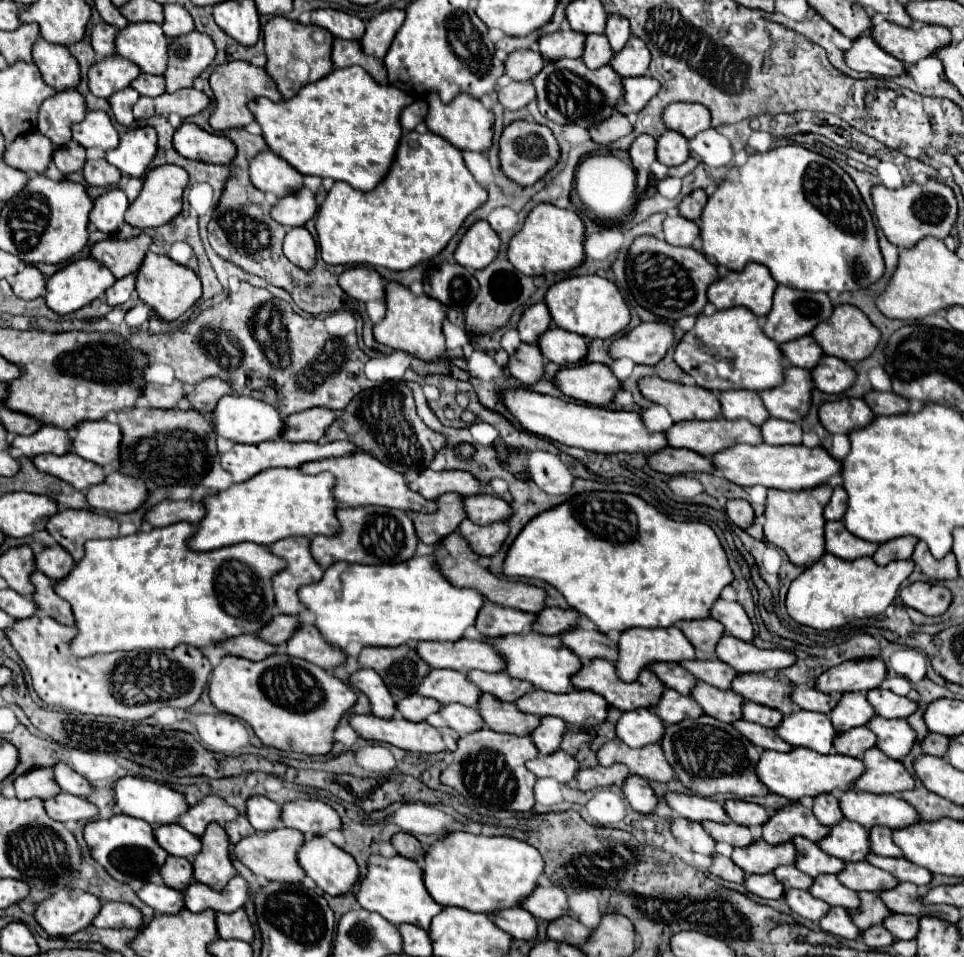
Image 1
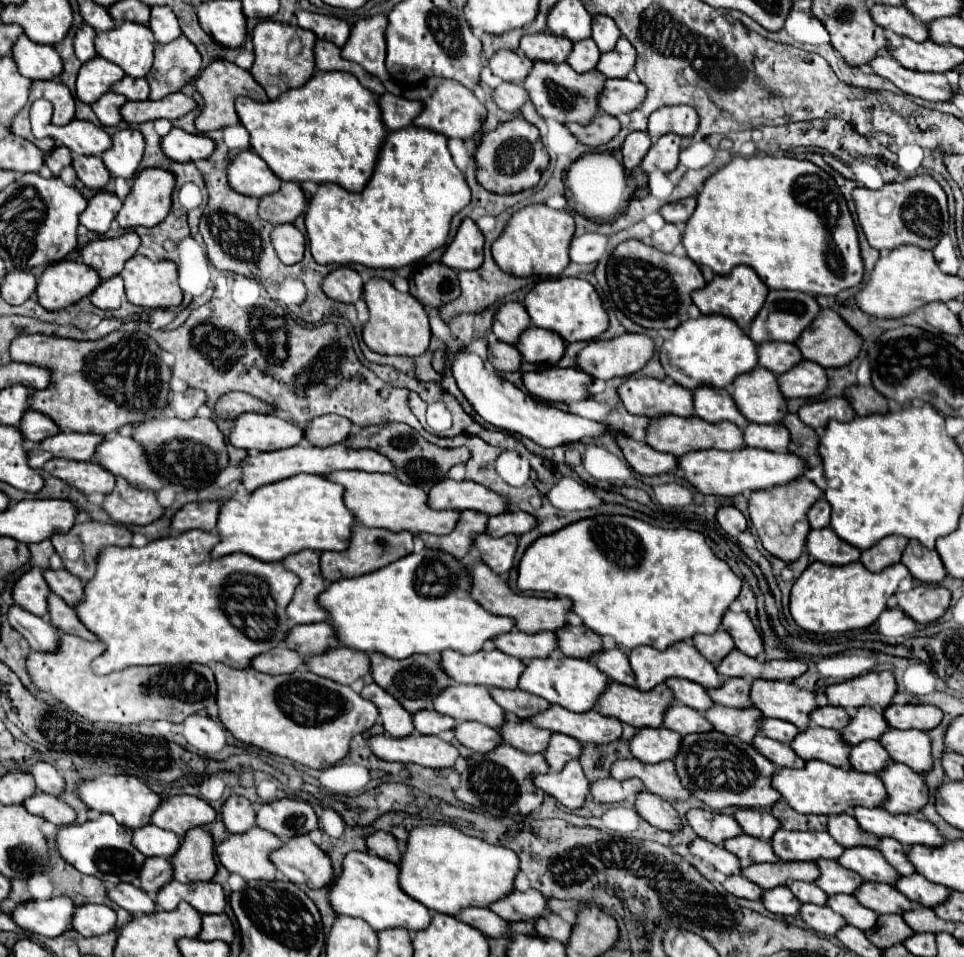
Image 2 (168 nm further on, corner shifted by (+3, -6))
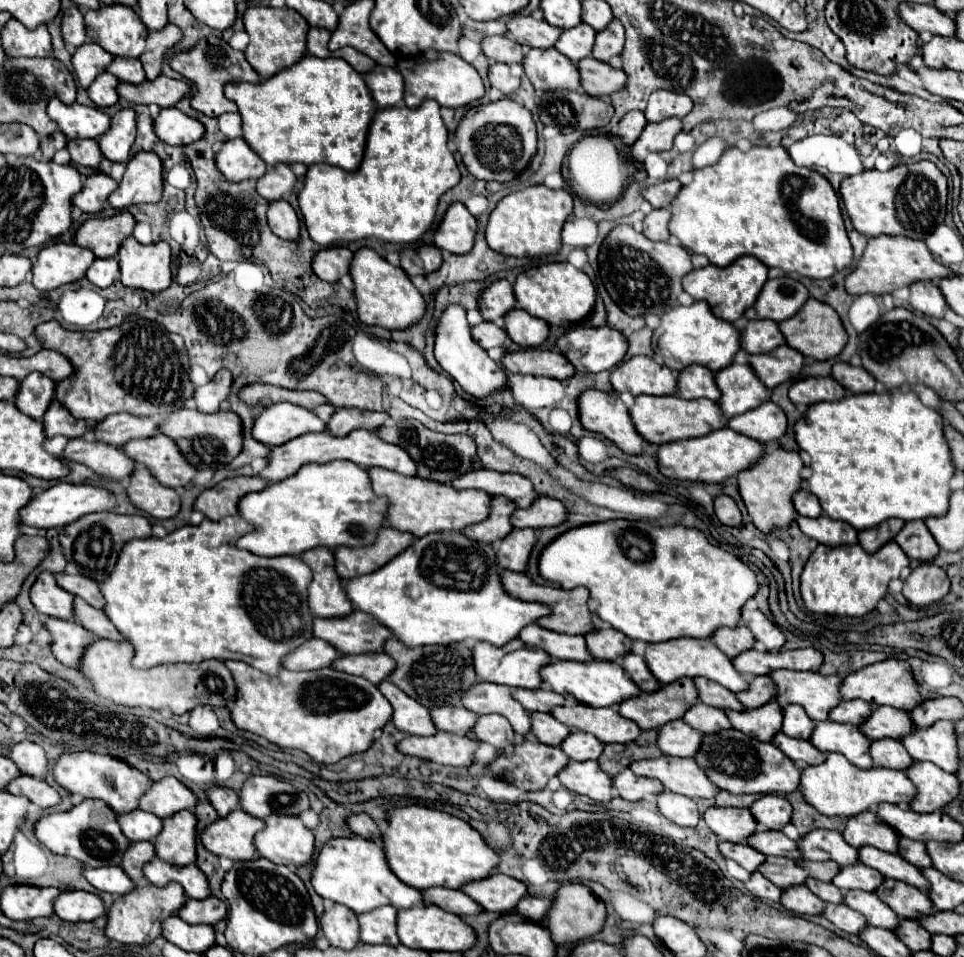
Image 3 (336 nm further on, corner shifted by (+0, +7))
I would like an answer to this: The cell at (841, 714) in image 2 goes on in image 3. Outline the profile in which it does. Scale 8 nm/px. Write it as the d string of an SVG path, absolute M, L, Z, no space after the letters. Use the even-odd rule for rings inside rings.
M841 701L837 707L829 711L829 719L837 723L859 725L871 713L871 709L873 707L865 701Z

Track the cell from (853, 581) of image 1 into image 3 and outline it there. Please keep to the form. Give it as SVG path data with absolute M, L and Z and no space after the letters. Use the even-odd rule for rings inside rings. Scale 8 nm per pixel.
M895 541L883 545L873 555L865 553L861 545L843 545L843 547L819 545L811 553L801 573L801 597L805 609L825 615L863 617L877 607L879 599L883 599L887 593L889 581L897 579L901 569L907 565L909 559Z

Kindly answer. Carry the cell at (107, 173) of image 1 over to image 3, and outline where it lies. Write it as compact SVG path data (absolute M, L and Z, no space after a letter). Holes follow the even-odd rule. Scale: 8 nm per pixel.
M71 139L67 143L67 151L71 153L75 165L97 169L99 163L103 161L103 153L95 139Z

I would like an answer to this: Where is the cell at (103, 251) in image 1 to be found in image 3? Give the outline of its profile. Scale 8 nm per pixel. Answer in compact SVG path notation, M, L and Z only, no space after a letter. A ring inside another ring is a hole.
M121 211L115 217L95 217L85 221L77 233L75 233L75 243L79 247L85 247L95 253L99 259L107 257L117 257L119 247L123 239L131 237L135 229L135 219L129 211Z

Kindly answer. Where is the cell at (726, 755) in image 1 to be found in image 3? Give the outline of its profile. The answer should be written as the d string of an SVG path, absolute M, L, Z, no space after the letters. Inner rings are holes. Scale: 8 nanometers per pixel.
M723 729L713 735L703 735L701 747L695 753L697 765L723 791L739 793L791 793L799 785L801 769L773 743L757 741L737 729Z

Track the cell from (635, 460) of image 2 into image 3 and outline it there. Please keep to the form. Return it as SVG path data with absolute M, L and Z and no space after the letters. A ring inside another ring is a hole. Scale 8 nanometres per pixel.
M585 391L579 397L579 417L585 429L607 437L629 455L643 455L651 445L637 433L629 409L615 393Z

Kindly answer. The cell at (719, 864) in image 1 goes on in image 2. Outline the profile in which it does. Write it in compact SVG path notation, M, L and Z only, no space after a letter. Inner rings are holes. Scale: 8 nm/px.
M740 874L728 876L726 882L722 884L730 894L738 896L738 898L746 898L746 900L760 900L762 898L762 888L754 882L750 882L748 878L742 878Z

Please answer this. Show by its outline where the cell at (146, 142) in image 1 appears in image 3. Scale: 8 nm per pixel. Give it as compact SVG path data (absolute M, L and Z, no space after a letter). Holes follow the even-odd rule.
M133 109L119 111L111 121L109 133L101 135L101 139L99 139L103 155L109 161L127 163L131 145L135 143L135 135L137 135L137 121L135 121Z

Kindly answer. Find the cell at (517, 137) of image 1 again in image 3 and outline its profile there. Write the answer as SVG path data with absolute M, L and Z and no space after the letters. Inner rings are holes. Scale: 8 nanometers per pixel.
M501 99L497 103L487 103L469 109L455 131L457 151L463 157L467 171L483 181L511 181L519 173L523 173L531 159L537 153L537 129L533 115L527 107L511 101Z

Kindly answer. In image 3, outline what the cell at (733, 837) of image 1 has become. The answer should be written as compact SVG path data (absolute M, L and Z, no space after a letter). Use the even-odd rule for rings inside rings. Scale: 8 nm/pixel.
M755 831L751 837L747 837L747 843L753 849L761 851L763 855L781 855L789 859L801 859L797 843L785 837L781 831Z

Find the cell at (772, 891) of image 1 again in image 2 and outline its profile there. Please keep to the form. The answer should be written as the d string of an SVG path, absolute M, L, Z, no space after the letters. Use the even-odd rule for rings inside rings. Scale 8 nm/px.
M778 886L774 890L766 890L762 896L764 906L774 912L774 914L782 914L782 916L798 916L800 914L800 902L798 898L794 898L794 894L786 888L786 886Z

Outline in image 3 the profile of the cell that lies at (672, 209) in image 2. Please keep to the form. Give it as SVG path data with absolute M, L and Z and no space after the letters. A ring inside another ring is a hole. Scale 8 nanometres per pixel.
M665 181L659 185L651 185L647 189L643 189L643 197L653 205L653 207L667 207L671 205L673 197L677 197L677 193L681 191L681 183L679 181Z

